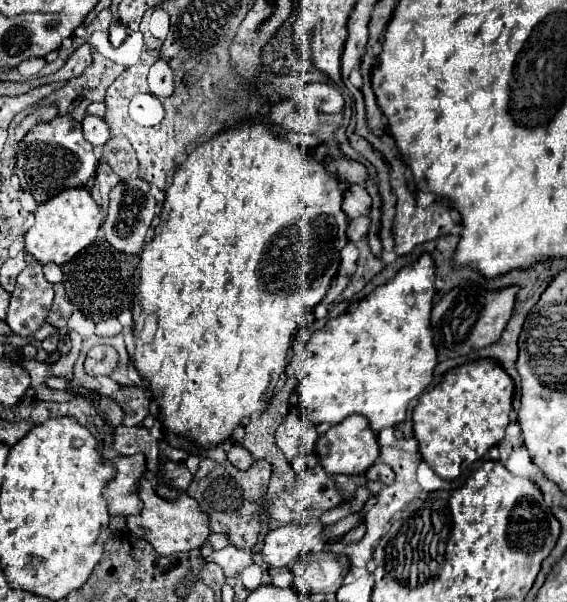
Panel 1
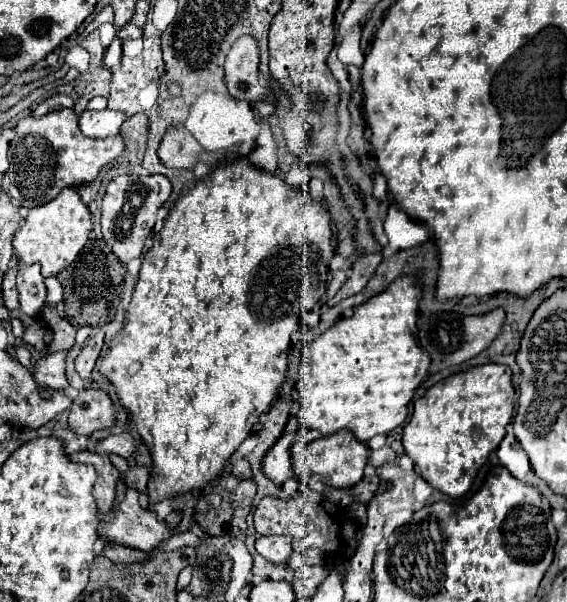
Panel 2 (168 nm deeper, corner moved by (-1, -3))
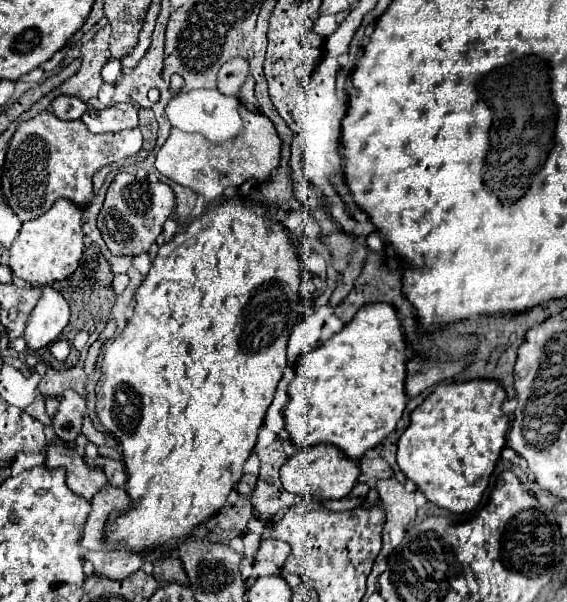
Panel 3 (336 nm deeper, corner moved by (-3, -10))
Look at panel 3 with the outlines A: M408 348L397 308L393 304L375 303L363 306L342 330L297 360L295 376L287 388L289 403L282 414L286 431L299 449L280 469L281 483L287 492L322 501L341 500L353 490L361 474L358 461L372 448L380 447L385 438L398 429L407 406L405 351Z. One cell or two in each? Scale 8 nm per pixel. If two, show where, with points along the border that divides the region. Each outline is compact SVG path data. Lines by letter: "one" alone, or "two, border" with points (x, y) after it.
A: two, border (299, 450), (302, 447), (316, 443), (333, 443), (357, 461)

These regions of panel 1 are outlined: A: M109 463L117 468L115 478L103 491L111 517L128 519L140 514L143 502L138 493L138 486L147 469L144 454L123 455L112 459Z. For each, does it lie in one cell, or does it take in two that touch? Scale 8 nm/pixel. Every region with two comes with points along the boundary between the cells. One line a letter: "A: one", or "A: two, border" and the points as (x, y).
A: one

